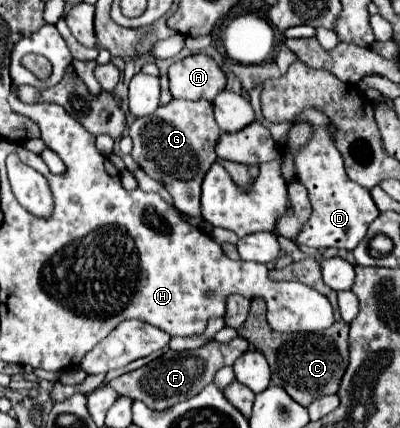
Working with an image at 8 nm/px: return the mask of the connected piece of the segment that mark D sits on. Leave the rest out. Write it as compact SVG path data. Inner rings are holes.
M308 109L300 115L298 121L310 121L316 127L316 135L304 149L296 153L296 159L294 159L298 181L306 185L308 197L312 203L312 215L304 225L302 233L294 241L296 245L308 245L318 249L326 249L326 247L354 249L360 243L360 239L366 235L368 225L378 217L380 211L372 201L370 191L348 179L342 155L326 131L326 125L330 123L326 115L320 111Z

